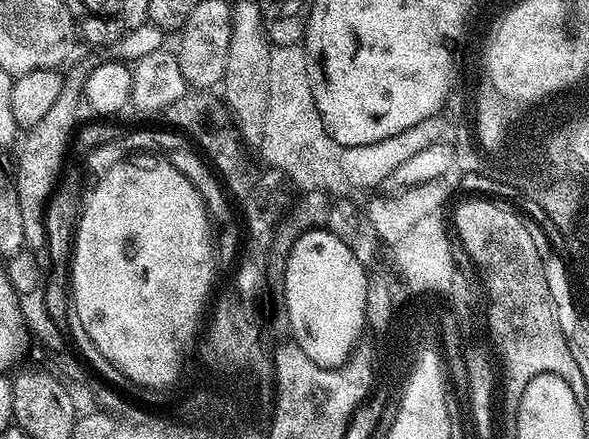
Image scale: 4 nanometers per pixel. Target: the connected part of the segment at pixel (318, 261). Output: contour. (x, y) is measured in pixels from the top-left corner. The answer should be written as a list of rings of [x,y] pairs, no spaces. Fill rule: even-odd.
[[[312,228],[309,232],[302,233],[297,240],[291,241],[287,254],[282,291],[286,298],[291,339],[306,352],[308,358],[318,362],[318,366],[336,368],[340,364],[345,364],[346,342],[351,341],[355,331],[366,327],[364,314],[369,311],[369,273],[362,266],[362,262],[358,262],[358,258],[350,254],[350,246],[346,246],[342,238],[338,238],[333,232],[327,232],[324,228]]]

